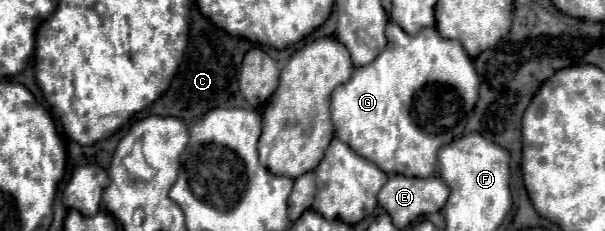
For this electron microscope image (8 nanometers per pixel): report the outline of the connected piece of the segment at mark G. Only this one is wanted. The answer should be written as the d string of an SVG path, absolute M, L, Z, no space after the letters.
M388 23L386 39L386 49L372 63L358 67L350 81L332 93L330 111L336 137L348 143L358 155L364 155L364 159L376 163L384 173L430 177L436 171L438 149L464 133L466 119L472 115L478 99L478 73L462 45L442 39L434 27L426 27L412 37L396 23Z

